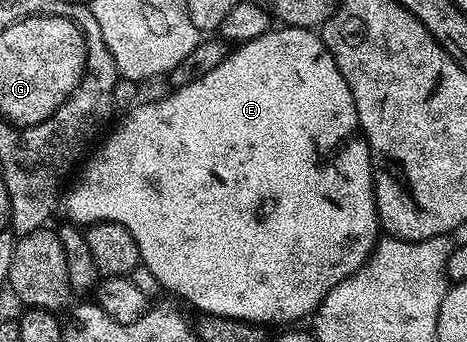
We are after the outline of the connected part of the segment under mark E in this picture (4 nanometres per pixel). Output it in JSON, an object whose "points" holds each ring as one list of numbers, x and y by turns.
{"points":[[274,27,271,28,270,32,252,39,248,43,237,46,233,51,227,52,223,62,214,67,208,74,204,74,203,77,196,79,195,82,188,83,187,86,180,86,168,93,170,94,167,97,162,97,159,101,150,101,147,105,144,105,144,103,136,104,133,109,122,117,122,125,115,127,114,134,103,143,102,149,95,151,94,161,88,162,89,160,87,160,85,162,85,165,87,165,86,170,82,173,82,178,74,186,72,186,73,184,69,186,68,192,64,197,64,209,66,205,66,213,70,216,67,218,79,227,93,225,95,221,115,221,124,227,128,227,128,231,132,231,132,239,136,239,136,247,142,256,141,264,144,266,144,269,146,265,147,271,168,292,175,293,178,297,183,297,188,304,202,309,198,311,201,311,203,314,215,313,221,317,235,317,241,321,257,321,259,323,267,323,266,321,298,321,301,317,306,316,306,318,309,318,317,310,318,305,323,299,326,298,328,291,332,291,332,287,340,284,345,277,351,277,366,262,370,254,374,252,375,244,380,237,378,208,374,202,374,167,370,164,370,148,366,146,366,138,360,135,356,107,352,103,352,91,348,87,344,75,340,75,340,67,336,67,336,59,332,59,328,47,315,30]]}

